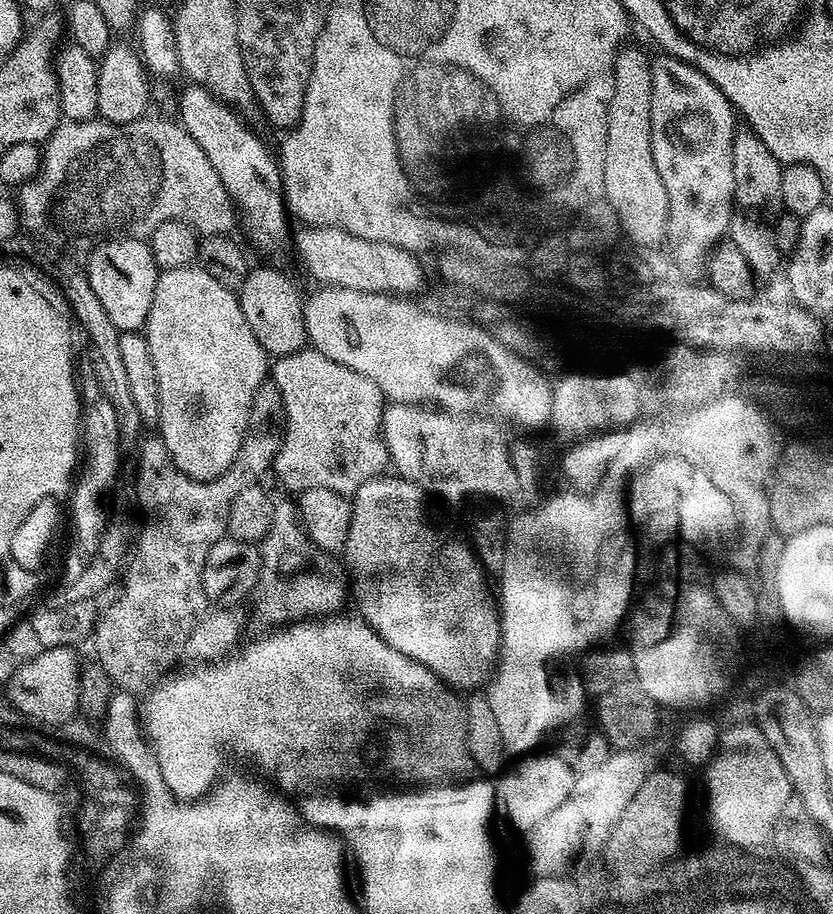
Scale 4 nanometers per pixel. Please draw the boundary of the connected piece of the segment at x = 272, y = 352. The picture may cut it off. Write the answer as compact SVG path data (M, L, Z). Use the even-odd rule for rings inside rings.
M253 267L240 283L238 295L242 314L246 314L246 322L250 330L254 330L254 338L258 338L262 350L269 357L289 356L300 352L308 344L304 300L295 282L286 273L276 268Z

